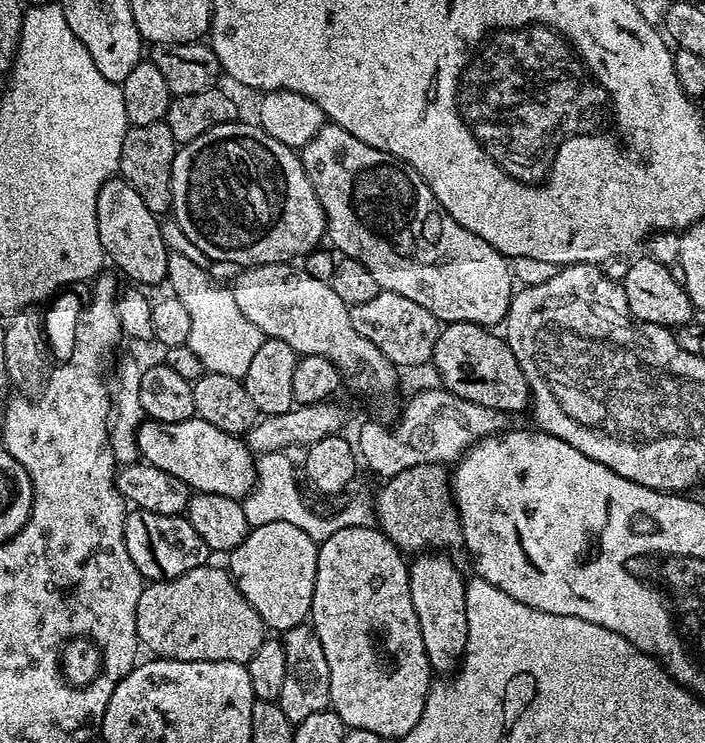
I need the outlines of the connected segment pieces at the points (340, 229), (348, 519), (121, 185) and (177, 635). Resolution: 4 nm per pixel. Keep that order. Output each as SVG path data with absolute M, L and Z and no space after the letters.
M331 122L325 123L317 131L316 136L303 147L299 153L299 158L301 163L304 164L304 170L314 186L314 194L324 211L326 236L329 241L332 239L333 246L331 245L331 247L337 253L343 254L347 259L357 260L366 265L370 270L370 274L374 274L374 282L378 282L378 286L383 291L402 294L402 298L410 298L410 302L418 302L418 306L430 310L430 314L434 314L437 321L440 322L447 322L449 324L453 324L454 322L470 322L471 324L480 324L483 328L487 329L496 326L492 324L503 325L505 323L508 315L508 307L514 295L512 272L508 269L509 261L506 259L504 253L498 251L494 246L490 246L490 242L486 242L478 234L467 232L445 208L441 208L438 198L432 192L431 186L425 182L422 174L418 174L418 170L414 170L409 164L405 164L403 160L398 159L396 156L392 156L388 152L378 150L374 146L370 146L366 142L354 138L354 134L342 130L339 126Z
M287 451L265 452L256 460L256 484L244 497L242 503L244 513L252 528L270 522L290 522L290 526L298 526L311 540L317 542L330 538L340 528L354 528L365 523L370 516L364 508L344 508L340 516L319 516L314 509L308 508L300 488L296 485L296 472L292 469L292 460Z
M113 178L108 180L98 190L98 198L96 199L96 225L98 226L98 238L104 247L105 257L109 261L112 260L129 276L129 281L135 282L137 285L144 284L160 284L163 285L167 281L167 258L170 251L169 245L164 245L164 232L160 229L157 213L146 210L146 202L142 202L142 198L138 198L134 186L130 186L123 178Z
M212 567L195 568L173 580L160 578L144 587L138 598L136 634L139 643L152 651L149 653L165 660L229 660L244 664L262 646L266 625L258 610L246 602L227 570Z

